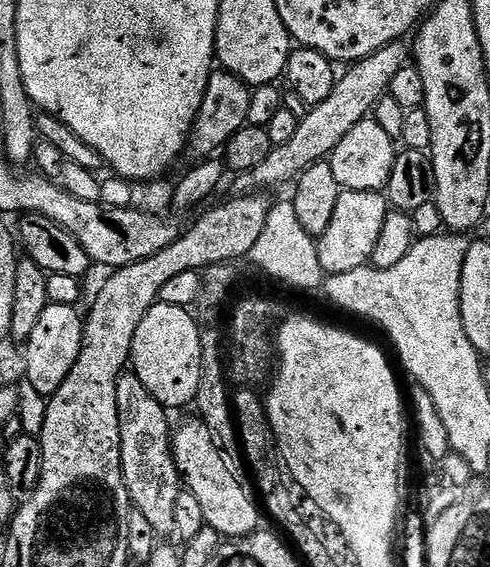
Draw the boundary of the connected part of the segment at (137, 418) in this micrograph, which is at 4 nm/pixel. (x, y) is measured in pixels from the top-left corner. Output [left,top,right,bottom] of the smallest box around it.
[116,372,182,535]

